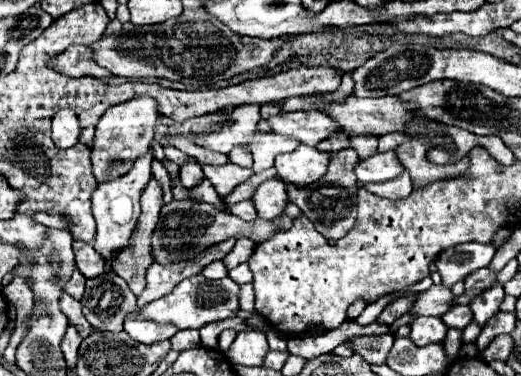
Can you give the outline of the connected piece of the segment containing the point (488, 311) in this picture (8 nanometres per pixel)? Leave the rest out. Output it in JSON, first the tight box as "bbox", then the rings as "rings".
{"bbox":[469,283,505,325],"rings":[[[499,283],[491,285],[491,287],[485,289],[481,295],[473,297],[469,305],[471,305],[471,311],[473,311],[473,315],[475,315],[475,321],[477,321],[479,325],[487,323],[487,321],[499,311],[499,305],[501,305],[503,297],[505,297],[503,285],[499,285]]]}

